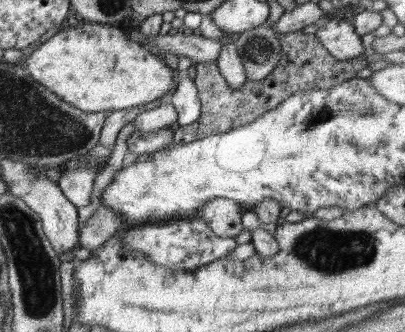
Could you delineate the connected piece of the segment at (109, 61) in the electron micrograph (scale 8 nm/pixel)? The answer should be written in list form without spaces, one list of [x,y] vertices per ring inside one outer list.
[[[85,22],[76,27],[65,26],[40,44],[30,56],[21,61],[29,75],[44,88],[57,94],[64,102],[87,113],[111,113],[115,110],[148,104],[162,96],[170,96],[174,87],[173,71],[164,59],[156,57],[148,44],[140,44],[129,37],[124,27],[110,28],[101,23]]]

